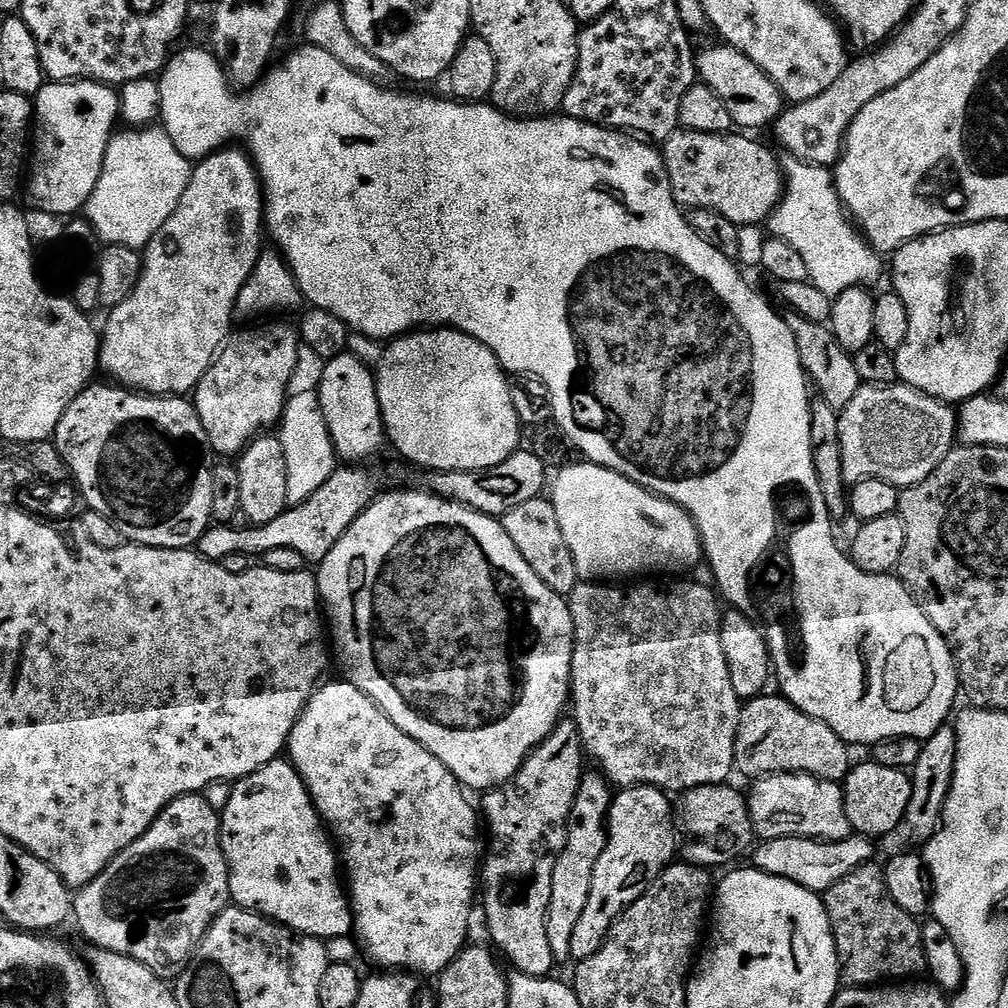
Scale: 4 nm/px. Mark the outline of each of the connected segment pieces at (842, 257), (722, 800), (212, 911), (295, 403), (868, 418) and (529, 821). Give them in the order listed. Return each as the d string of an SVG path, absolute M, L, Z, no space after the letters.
M791 158L785 159L782 167L784 197L766 221L766 228L772 231L769 233L802 254L808 279L822 294L835 298L851 288L872 286L880 276L881 257L857 233L857 237L852 233L854 224L836 194L833 173Z
M727 783L711 784L689 788L678 800L678 852L687 863L697 864L699 868L716 870L719 864L728 864L740 852L752 832L752 820L748 816L748 802L745 793L736 788L728 788Z
M193 794L170 802L170 806L166 806L160 811L155 822L134 843L126 846L126 850L119 852L91 882L75 893L74 924L76 920L81 934L89 940L87 943L91 947L114 950L114 954L126 954L130 958L142 962L142 966L150 966L150 970L161 974L169 974L168 972L174 971L173 973L175 973L177 969L188 963L192 953L200 945L200 940L206 934L206 930L214 922L214 918L218 918L220 911L229 907L229 904L228 864L224 861L224 851L220 845L220 813L212 809L210 802L206 802L203 794Z
M316 392L289 396L278 425L278 435L282 450L286 450L286 498L289 505L301 504L338 467L336 447L330 438L330 430L326 426L326 418L320 409L320 398Z
M899 382L887 386L862 386L850 406L839 413L838 438L842 446L842 474L845 485L851 486L878 478L882 482L890 482L898 489L906 489L920 484L942 463L957 443L955 407L945 401L936 400L925 392L917 392Z
M564 718L538 747L528 753L512 780L483 793L482 820L486 825L486 836L488 832L488 844L486 840L486 851L482 856L484 916L488 919L488 932L493 940L491 943L502 956L504 951L503 959L508 959L515 971L527 976L551 977L552 967L558 964L546 934L546 910L550 906L550 882L554 882L556 856L564 849L570 810L574 806L578 786L586 775L584 764L586 753L580 741L580 731L576 728L575 720Z

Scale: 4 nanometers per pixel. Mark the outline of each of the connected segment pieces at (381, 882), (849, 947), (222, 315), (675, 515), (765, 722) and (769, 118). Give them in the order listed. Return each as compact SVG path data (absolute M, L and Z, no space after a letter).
M339 679L333 684L321 683L312 693L304 713L300 715L290 734L286 756L295 766L299 776L304 779L323 827L330 833L338 849L338 860L346 877L347 891L350 893L354 936L360 945L361 953L365 957L369 956L380 967L377 969L403 970L421 978L436 978L446 966L450 966L450 962L454 962L456 955L463 952L469 943L468 927L472 924L472 903L475 900L477 903L478 900L478 857L482 852L481 841L480 844L476 841L476 835L479 832L481 835L482 824L478 819L477 809L475 812L468 801L469 793L464 785L454 778L452 771L441 760L434 758L434 754L430 754L430 750L426 750L417 740L398 730L398 726L390 722L388 715L369 696L349 684L347 679Z
M869 862L846 874L846 878L834 882L834 886L823 893L822 899L830 918L836 953L840 959L840 979L848 988L884 986L889 982L907 981L904 980L907 976L916 976L919 972L927 973L926 950L922 946L920 933L921 921L906 914L906 910L902 910L902 906L898 906L898 902L890 898L884 881L884 869L879 863L876 865L876 862Z
M232 146L225 147L219 152L212 153L211 156L205 156L193 167L192 177L186 186L186 194L182 194L182 202L178 202L178 210L174 210L174 214L170 214L170 218L166 218L162 230L158 230L158 234L154 234L154 238L148 243L147 248L143 249L140 277L134 290L117 308L113 308L107 313L108 321L105 322L104 328L102 327L99 367L108 375L105 377L111 378L117 385L149 396L184 396L191 393L233 331L232 316L234 317L236 312L236 299L258 262L262 251L260 232L262 236L262 229L266 224L260 174L256 171L256 165L250 159L247 151L235 152L234 149L235 147Z
M575 462L569 463L567 466L559 469L555 473L556 481L551 481L550 499L554 510L556 511L556 518L558 526L562 532L562 538L566 540L566 546L574 560L574 570L577 577L584 582L624 582L627 576L636 576L632 578L648 578L651 572L684 572L687 568L692 568L696 563L701 563L702 549L700 546L700 535L696 529L696 523L688 517L688 513L683 512L676 504L670 503L668 500L663 500L660 496L655 496L653 492L648 492L645 488L630 482L624 476L610 470L603 468L591 462Z
M761 694L747 701L741 707L738 734L736 735L735 771L751 778L779 776L782 772L799 772L802 776L817 776L819 780L843 782L848 777L848 769L853 767L854 760L848 757L849 745L830 726L810 718L802 710L798 710L783 695L768 696Z
M727 46L720 48L699 49L696 56L696 71L699 79L708 85L714 94L722 100L726 111L730 113L733 125L740 130L752 130L748 128L764 128L775 125L781 112L786 107L784 95L774 86L774 82L746 54Z

